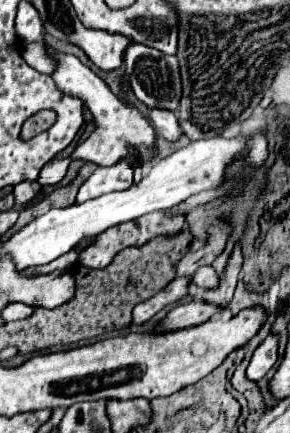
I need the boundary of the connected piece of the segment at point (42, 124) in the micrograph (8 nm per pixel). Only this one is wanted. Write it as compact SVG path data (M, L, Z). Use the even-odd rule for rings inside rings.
M43 110L41 114L35 114L35 116L31 116L31 118L23 124L21 138L23 138L23 140L29 140L29 138L37 136L39 132L47 130L53 122L55 122L55 114L53 114L51 110Z

